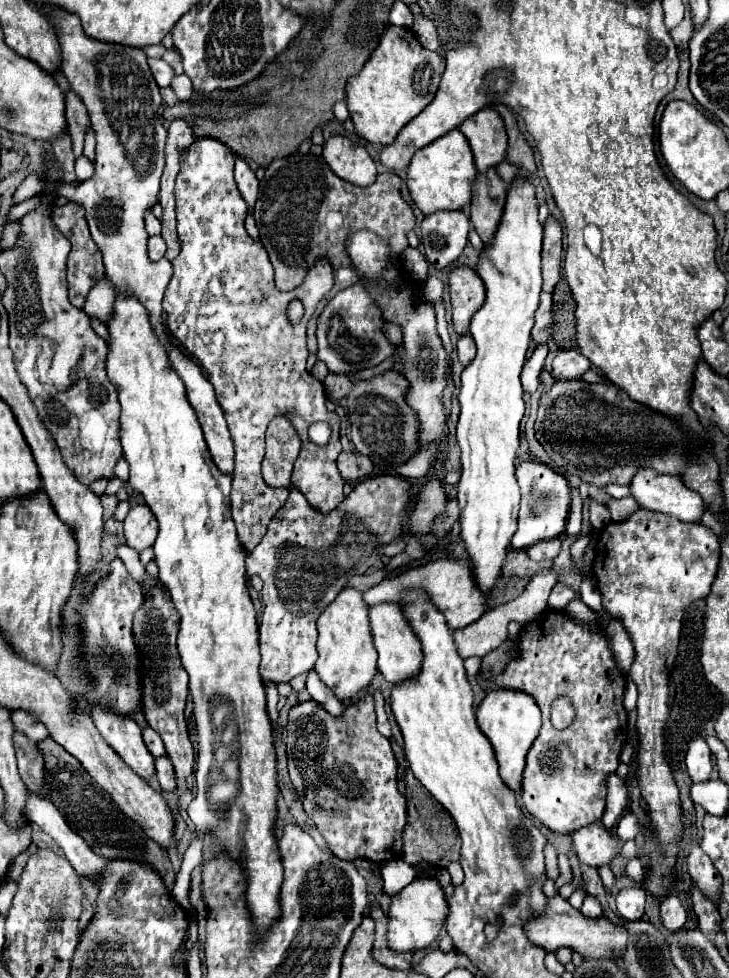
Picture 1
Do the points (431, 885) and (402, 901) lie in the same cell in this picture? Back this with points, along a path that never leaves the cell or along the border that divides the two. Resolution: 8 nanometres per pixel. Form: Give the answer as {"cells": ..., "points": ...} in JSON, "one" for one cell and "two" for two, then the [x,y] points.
{"cells":"one","points":[[416,899]]}

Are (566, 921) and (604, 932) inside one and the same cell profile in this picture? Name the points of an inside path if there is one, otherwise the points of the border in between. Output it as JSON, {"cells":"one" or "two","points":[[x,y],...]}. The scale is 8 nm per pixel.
{"cells":"one","points":[[586,929]]}

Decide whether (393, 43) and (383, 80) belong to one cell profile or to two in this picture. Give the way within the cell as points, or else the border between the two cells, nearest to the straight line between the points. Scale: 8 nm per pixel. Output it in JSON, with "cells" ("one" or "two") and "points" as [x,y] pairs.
{"cells":"one","points":[[390,61]]}

